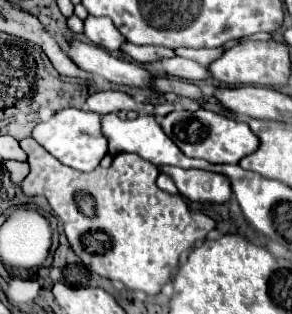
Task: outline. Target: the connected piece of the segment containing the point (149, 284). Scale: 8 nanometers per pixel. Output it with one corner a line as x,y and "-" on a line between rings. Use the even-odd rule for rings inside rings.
27,137
19,141
21,149
29,155
31,173
21,183
25,195
43,195
47,197
51,209
63,219
65,235
71,249
81,257
81,261
101,277
111,281
121,281
127,289
139,289
147,295
157,295
165,283
171,281
173,269
179,265
181,251
191,249
199,239
205,239
207,233
215,227
215,221
203,213
193,215
181,195
169,195
155,185
159,169
137,157
135,153
121,153
113,157
109,169
97,167
89,173
71,169
49,155
35,139

